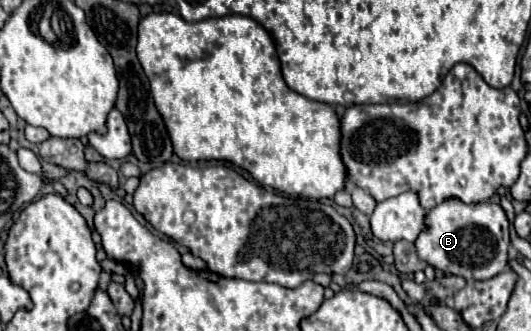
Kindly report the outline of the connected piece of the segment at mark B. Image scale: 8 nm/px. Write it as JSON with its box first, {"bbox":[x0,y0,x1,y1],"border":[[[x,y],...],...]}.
{"bbox":[415,198,509,280],"border":[[[447,198],[447,202],[427,212],[427,230],[419,234],[415,246],[423,262],[445,274],[463,276],[465,280],[489,280],[507,264],[509,222],[499,204],[463,204],[459,198]]]}

